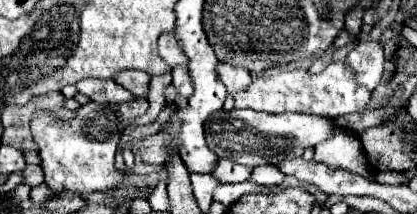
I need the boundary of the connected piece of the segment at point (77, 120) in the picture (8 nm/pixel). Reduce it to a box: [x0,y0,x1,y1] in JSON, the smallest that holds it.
[31,102,135,192]

